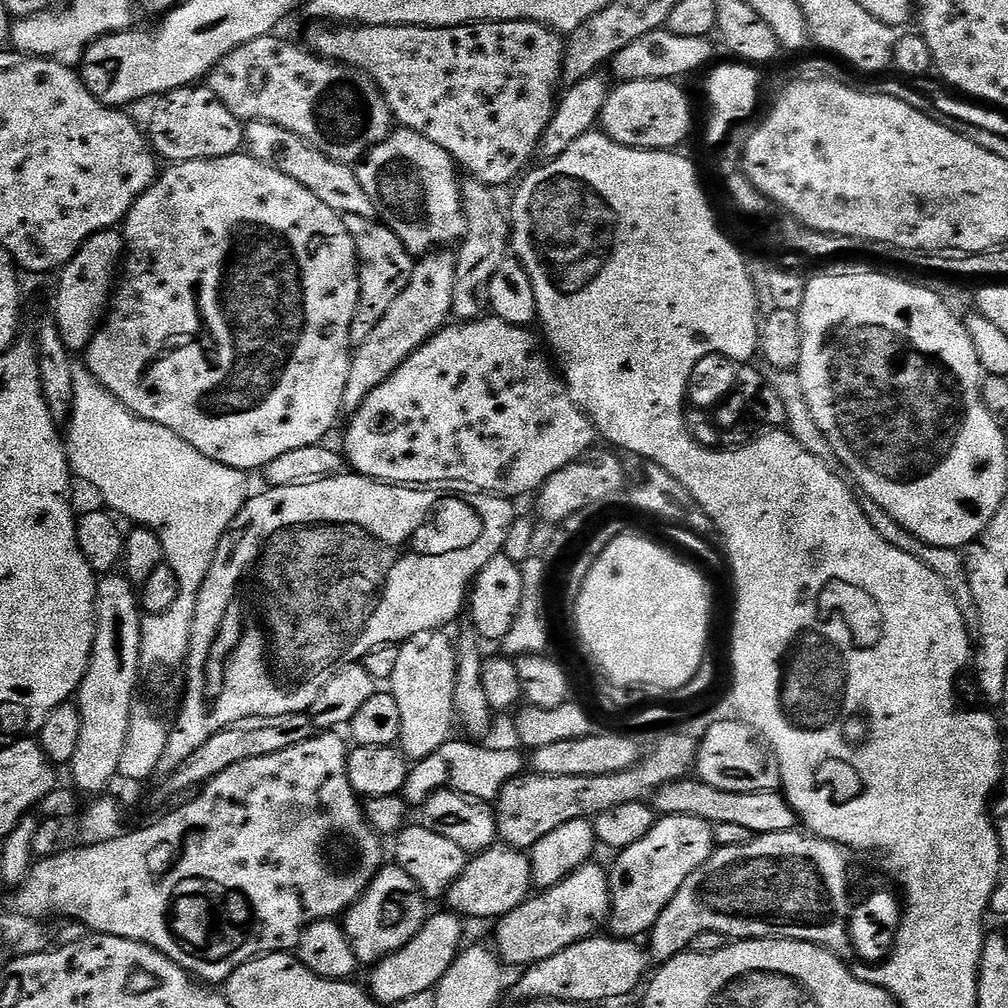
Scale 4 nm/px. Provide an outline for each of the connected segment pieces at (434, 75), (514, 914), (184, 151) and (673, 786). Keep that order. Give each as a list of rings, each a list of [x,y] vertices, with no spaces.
[[[497,20],[482,24],[459,24],[453,28],[425,28],[423,24],[362,24],[357,26],[343,22],[336,22],[331,26],[325,26],[320,22],[312,22],[309,25],[306,44],[311,51],[317,56],[324,57],[325,60],[348,64],[351,68],[361,68],[382,90],[392,111],[393,121],[401,128],[409,128],[411,132],[422,134],[422,138],[430,138],[434,146],[442,146],[442,150],[449,152],[463,171],[464,168],[468,171],[467,175],[471,179],[480,180],[489,186],[508,184],[512,179],[515,181],[533,163],[531,162],[532,155],[535,157],[539,153],[540,140],[544,136],[546,126],[552,121],[552,115],[556,112],[558,103],[556,87],[561,87],[562,84],[566,40],[561,33],[554,32],[544,24],[533,20]]]
[[[589,862],[553,888],[537,891],[522,906],[500,917],[495,925],[494,948],[505,965],[537,964],[542,958],[550,958],[550,954],[558,954],[558,950],[566,950],[566,946],[574,946],[587,936],[597,935],[605,927],[611,911],[608,872],[600,869],[596,862]]]
[[[189,86],[168,92],[155,101],[152,121],[146,124],[146,135],[152,151],[168,162],[185,164],[195,160],[213,160],[237,155],[245,147],[245,125],[207,86]]]
[[[698,778],[675,780],[655,789],[650,796],[650,804],[660,816],[689,816],[702,818],[710,825],[730,824],[742,826],[754,834],[778,834],[790,832],[797,827],[796,811],[779,791],[771,792],[731,792],[718,790]]]

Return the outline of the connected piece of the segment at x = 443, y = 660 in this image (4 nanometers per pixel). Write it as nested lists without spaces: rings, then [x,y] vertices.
[[[437,630],[405,640],[400,645],[398,666],[394,666],[390,691],[394,702],[398,702],[398,714],[402,714],[398,747],[412,762],[434,754],[434,750],[445,744],[454,732],[456,650],[453,641],[448,641],[448,634]]]

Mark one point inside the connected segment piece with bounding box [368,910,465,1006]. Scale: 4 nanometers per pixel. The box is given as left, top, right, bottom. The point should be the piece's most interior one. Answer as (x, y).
(420, 964)

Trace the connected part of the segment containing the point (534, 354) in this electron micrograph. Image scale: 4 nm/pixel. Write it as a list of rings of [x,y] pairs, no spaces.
[[[491,314],[478,320],[452,322],[441,328],[422,347],[414,350],[414,354],[410,354],[410,358],[406,358],[406,362],[402,362],[402,366],[398,366],[398,370],[394,370],[394,374],[390,374],[386,382],[382,382],[382,386],[375,388],[365,398],[357,412],[351,413],[349,420],[352,421],[344,432],[344,448],[342,447],[347,463],[348,460],[352,463],[351,471],[385,484],[471,486],[473,489],[491,492],[497,496],[517,498],[516,496],[524,496],[527,492],[535,493],[550,477],[558,474],[558,470],[562,470],[568,464],[577,463],[585,455],[583,452],[591,446],[592,439],[597,439],[597,430],[592,425],[592,421],[572,401],[572,396],[568,393],[568,385],[558,375],[541,337],[539,335],[536,337],[532,331],[531,327],[514,326]]]

